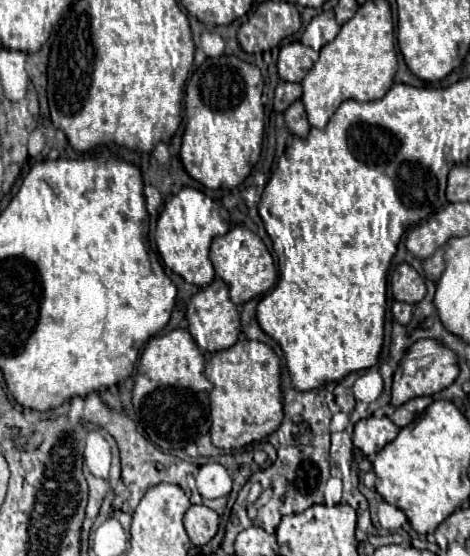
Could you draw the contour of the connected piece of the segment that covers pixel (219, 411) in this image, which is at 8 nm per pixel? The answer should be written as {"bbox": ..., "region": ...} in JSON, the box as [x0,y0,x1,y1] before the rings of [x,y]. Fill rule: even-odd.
{"bbox":[206,341,282,449],"region":[[[238,341],[226,351],[216,353],[206,365],[206,379],[214,385],[210,393],[210,437],[218,449],[242,449],[276,431],[282,423],[282,393],[280,393],[280,359],[276,353],[258,341]]]}

